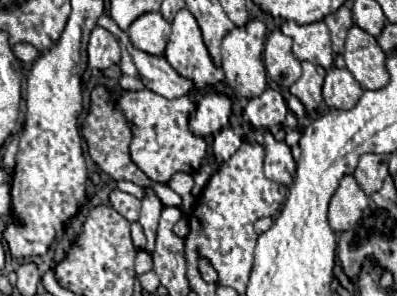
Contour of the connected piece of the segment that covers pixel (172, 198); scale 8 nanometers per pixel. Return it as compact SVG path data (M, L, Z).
M99 86L91 92L91 114L85 118L85 124L81 128L83 138L87 140L89 146L89 154L93 158L93 162L107 172L113 180L131 180L137 186L151 186L155 190L155 194L161 198L161 202L165 206L179 206L179 196L167 186L167 184L155 184L151 180L147 180L147 176L143 176L143 172L133 164L133 160L129 158L129 142L131 142L131 128L125 120L125 116L115 108L115 104L109 100L109 92L107 88Z

